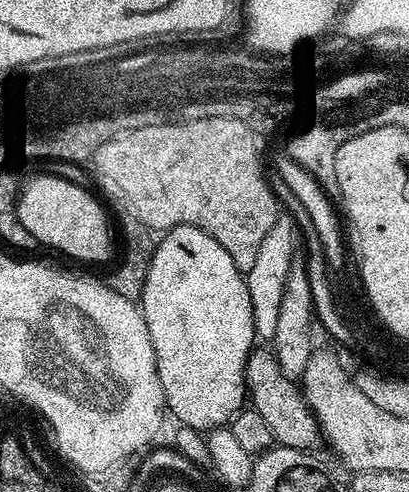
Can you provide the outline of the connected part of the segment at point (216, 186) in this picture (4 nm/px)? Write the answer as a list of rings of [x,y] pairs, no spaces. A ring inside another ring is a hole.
[[[208,118],[194,120],[190,123],[170,124],[164,127],[144,127],[134,131],[126,131],[122,134],[114,135],[112,139],[106,140],[96,153],[90,159],[90,170],[94,175],[94,182],[97,187],[104,182],[118,182],[126,194],[130,196],[132,204],[136,208],[140,208],[140,222],[146,224],[148,229],[153,232],[167,232],[175,226],[193,226],[202,232],[206,232],[210,236],[214,236],[214,240],[218,240],[218,244],[222,244],[222,248],[226,248],[226,252],[230,252],[230,260],[234,260],[234,264],[241,272],[247,272],[252,269],[257,259],[258,248],[261,247],[262,240],[266,237],[266,232],[274,224],[278,213],[278,205],[271,190],[266,190],[264,182],[261,181],[260,175],[256,169],[256,158],[252,151],[252,142],[249,142],[249,131],[244,130],[243,126],[238,125],[236,119],[226,118]]]

